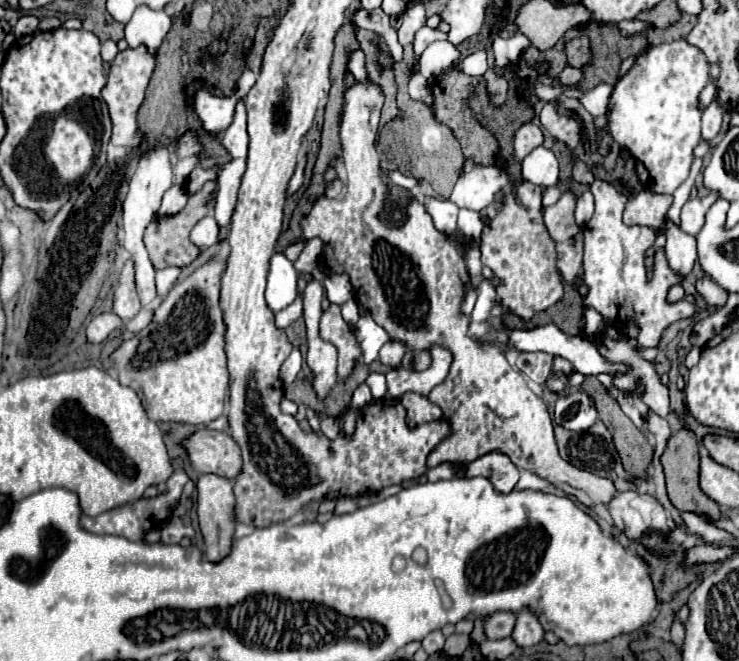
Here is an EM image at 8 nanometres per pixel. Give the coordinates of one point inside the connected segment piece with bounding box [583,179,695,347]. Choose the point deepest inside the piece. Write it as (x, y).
(621, 288)

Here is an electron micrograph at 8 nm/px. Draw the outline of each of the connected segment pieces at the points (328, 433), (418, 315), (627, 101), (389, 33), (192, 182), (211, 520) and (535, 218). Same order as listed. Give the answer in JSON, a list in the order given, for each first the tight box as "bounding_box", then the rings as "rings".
[{"bounding_box":[317,413,341,439],"rings":[[[317,413],[319,417],[319,423],[321,423],[321,431],[325,433],[325,437],[329,439],[335,439],[341,431],[341,423],[337,417],[323,417],[323,413]]]},{"bounding_box":[303,51,615,507],"rings":[[[355,51],[347,65],[347,69],[355,77],[355,85],[349,91],[345,91],[345,107],[343,107],[343,121],[341,121],[343,159],[347,167],[347,193],[343,199],[335,199],[335,201],[317,199],[311,213],[303,219],[303,231],[315,231],[313,237],[319,237],[325,243],[321,261],[319,261],[321,269],[325,273],[347,273],[351,277],[359,307],[369,311],[369,315],[391,335],[391,339],[401,341],[407,347],[405,359],[401,361],[403,369],[415,369],[415,353],[431,351],[431,345],[443,345],[445,349],[451,349],[453,363],[451,363],[449,375],[427,397],[441,407],[443,417],[451,423],[453,435],[449,435],[445,441],[437,445],[437,449],[427,459],[427,467],[435,467],[443,461],[467,463],[497,449],[509,455],[509,459],[517,467],[533,471],[539,477],[547,479],[549,483],[555,483],[567,495],[575,495],[587,507],[595,503],[607,503],[615,495],[613,483],[609,479],[581,471],[559,457],[547,405],[527,387],[523,373],[513,369],[507,363],[505,355],[495,345],[479,345],[479,339],[469,335],[469,315],[461,311],[461,301],[469,287],[469,273],[467,273],[465,261],[461,253],[457,251],[457,247],[447,239],[445,233],[439,233],[433,227],[429,213],[417,199],[413,199],[407,205],[405,223],[395,225],[381,213],[383,203],[389,197],[385,181],[379,173],[381,157],[375,145],[383,95],[379,87],[365,83],[367,73],[363,65],[365,65],[363,51]]]},{"bounding_box":[607,39,709,195],"rings":[[[679,39],[647,47],[635,59],[635,65],[629,69],[629,73],[615,83],[607,111],[609,131],[613,139],[621,147],[629,149],[635,157],[635,169],[645,189],[659,195],[673,195],[673,191],[687,179],[693,161],[693,149],[701,141],[701,111],[697,109],[697,99],[701,89],[707,85],[707,75],[709,63],[705,55],[685,39]]]},{"bounding_box":[345,7,403,59],"rings":[[[349,7],[347,13],[345,13],[345,21],[351,23],[355,29],[369,29],[373,33],[379,33],[387,45],[389,45],[389,51],[395,55],[395,59],[401,57],[403,53],[403,47],[397,39],[397,29],[391,27],[389,23],[389,15],[383,13],[383,9],[355,9],[355,7]]]},{"bounding_box":[185,167,217,193],"rings":[[[195,167],[193,171],[191,171],[191,175],[189,175],[189,179],[187,179],[187,183],[185,183],[185,189],[187,189],[187,193],[195,193],[205,181],[209,181],[209,179],[215,179],[215,175],[217,175],[217,167],[211,167],[211,169],[203,169],[203,167]]]},{"bounding_box":[197,473,235,561],"rings":[[[205,473],[197,479],[197,515],[199,515],[201,533],[205,537],[205,557],[209,561],[219,561],[231,551],[233,529],[235,529],[235,519],[233,519],[235,497],[231,485],[233,485],[231,479],[213,473]]]},{"bounding_box":[479,181,563,319],"rings":[[[523,181],[505,193],[501,211],[483,227],[479,249],[483,265],[489,267],[499,279],[499,285],[495,287],[499,301],[495,301],[495,305],[503,305],[527,319],[533,311],[543,311],[561,299],[563,285],[555,267],[555,243],[543,225],[541,187]]]}]

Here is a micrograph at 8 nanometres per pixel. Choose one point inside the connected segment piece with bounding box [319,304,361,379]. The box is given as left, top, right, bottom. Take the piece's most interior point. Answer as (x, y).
(333, 328)

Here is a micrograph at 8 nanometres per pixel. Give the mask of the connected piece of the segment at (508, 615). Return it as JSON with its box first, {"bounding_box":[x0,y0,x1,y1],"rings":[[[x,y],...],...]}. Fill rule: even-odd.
{"bounding_box":[485,611,515,639],"rings":[[[499,611],[499,613],[493,613],[487,623],[485,623],[485,631],[487,631],[487,637],[489,639],[503,639],[503,637],[509,637],[515,629],[515,613],[511,611]]]}

